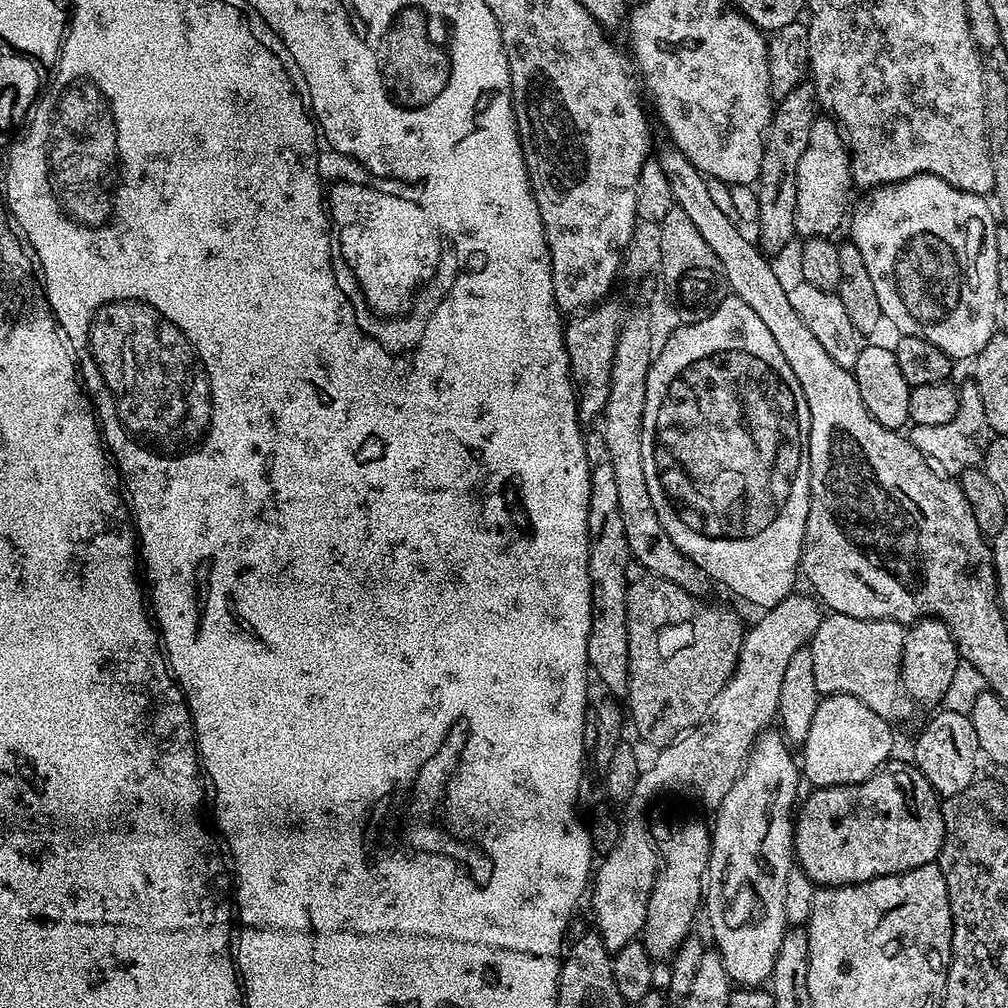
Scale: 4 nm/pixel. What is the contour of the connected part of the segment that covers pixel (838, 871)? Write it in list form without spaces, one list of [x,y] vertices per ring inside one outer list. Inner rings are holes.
[[[889,759],[883,768],[879,768],[873,776],[866,778],[861,784],[812,788],[805,800],[803,797],[802,803],[794,816],[794,860],[799,869],[812,880],[814,885],[826,888],[840,888],[844,884],[861,884],[879,876],[893,876],[899,872],[909,872],[918,866],[933,863],[939,857],[944,845],[944,813],[941,801],[938,799],[936,791],[930,786],[930,782],[915,766],[911,763],[903,764],[902,761],[896,759]]]

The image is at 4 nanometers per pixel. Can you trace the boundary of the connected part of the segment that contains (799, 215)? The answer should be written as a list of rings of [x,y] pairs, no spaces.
[[[817,118],[814,126],[810,130],[810,142],[806,146],[806,154],[802,154],[802,159],[798,161],[798,174],[796,175],[796,185],[798,186],[798,206],[796,207],[796,236],[800,238],[811,238],[814,236],[822,236],[825,238],[831,237],[831,232],[836,232],[840,228],[840,223],[845,223],[846,217],[850,212],[850,204],[848,208],[848,195],[854,192],[852,182],[852,154],[846,143],[845,137],[842,135],[841,129],[838,127],[835,120],[831,118]]]

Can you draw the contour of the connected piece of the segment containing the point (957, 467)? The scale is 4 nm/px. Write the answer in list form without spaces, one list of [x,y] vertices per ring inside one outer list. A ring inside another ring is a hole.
[[[975,382],[960,384],[958,388],[960,405],[950,418],[942,426],[915,425],[910,432],[910,439],[913,446],[929,461],[934,462],[937,469],[948,474],[963,474],[975,469],[983,461],[984,450],[990,439],[990,429],[986,422],[986,410],[982,410],[982,394],[978,394],[978,386]],[[948,471],[948,472],[947,472]],[[956,472],[956,473],[952,473]]]

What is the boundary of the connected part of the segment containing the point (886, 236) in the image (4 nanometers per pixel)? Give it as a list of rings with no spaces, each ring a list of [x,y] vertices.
[[[930,174],[906,178],[897,184],[881,184],[867,196],[868,201],[857,208],[855,205],[851,213],[850,242],[858,246],[874,281],[881,317],[887,323],[889,320],[900,336],[926,338],[953,361],[971,361],[997,332],[996,311],[1002,303],[998,290],[998,216],[993,205],[983,196],[964,192]]]

